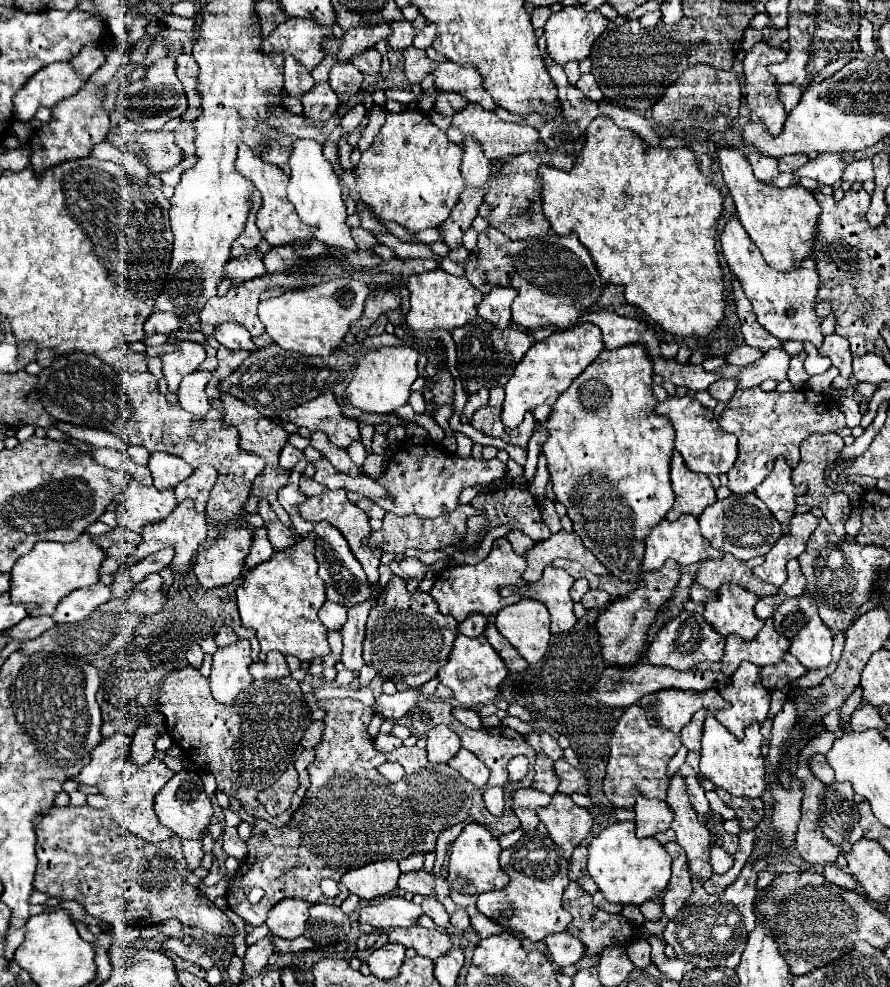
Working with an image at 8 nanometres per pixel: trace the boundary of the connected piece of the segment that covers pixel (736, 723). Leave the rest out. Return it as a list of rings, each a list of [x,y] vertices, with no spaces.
[[[741,664],[731,678],[729,688],[721,688],[721,696],[731,704],[727,710],[717,710],[715,718],[737,740],[743,738],[743,730],[753,722],[763,722],[769,712],[769,690],[761,686],[759,670],[755,664]]]

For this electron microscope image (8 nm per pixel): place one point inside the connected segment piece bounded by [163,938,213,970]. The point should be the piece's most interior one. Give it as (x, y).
(194, 952)

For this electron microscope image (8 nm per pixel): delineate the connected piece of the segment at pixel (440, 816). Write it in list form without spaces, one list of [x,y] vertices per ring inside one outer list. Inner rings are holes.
[[[343,698],[319,700],[319,708],[325,710],[325,732],[321,742],[315,746],[315,760],[307,766],[311,788],[295,810],[291,822],[283,828],[275,828],[273,824],[255,818],[251,824],[251,838],[245,842],[249,854],[229,880],[225,900],[229,908],[251,926],[261,926],[267,912],[283,898],[299,898],[309,904],[331,902],[333,906],[341,906],[349,896],[349,890],[341,884],[341,876],[347,870],[377,860],[401,862],[411,854],[433,852],[437,836],[445,828],[469,818],[475,818],[496,838],[519,828],[519,819],[511,810],[511,790],[531,784],[537,752],[517,730],[507,726],[471,730],[453,718],[449,700],[433,700],[427,704],[431,720],[425,724],[425,730],[437,724],[449,726],[461,738],[463,748],[471,750],[487,764],[491,770],[489,786],[501,786],[505,790],[505,812],[497,818],[483,804],[483,788],[475,788],[465,782],[463,776],[453,768],[447,768],[447,764],[429,762],[425,750],[417,746],[401,746],[393,752],[377,752],[373,738],[367,732],[373,716],[371,706]],[[517,754],[525,754],[529,758],[529,772],[521,782],[513,784],[507,776],[507,762]],[[393,760],[399,760],[405,768],[405,776],[399,782],[383,782],[377,766]],[[263,834],[267,834],[267,842],[261,840]],[[323,878],[333,878],[339,884],[341,894],[337,898],[329,900],[323,896],[319,888]]]

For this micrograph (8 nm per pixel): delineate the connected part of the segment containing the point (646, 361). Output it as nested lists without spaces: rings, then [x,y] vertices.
[[[629,344],[617,350],[605,350],[567,388],[565,396],[553,404],[553,410],[545,420],[549,438],[543,444],[543,454],[551,472],[553,492],[557,500],[567,506],[573,532],[579,534],[585,548],[591,550],[607,569],[612,570],[609,572],[621,580],[641,580],[644,537],[666,517],[675,502],[669,480],[675,432],[669,418],[655,414],[657,398],[653,396],[651,384],[653,360],[645,346]]]

